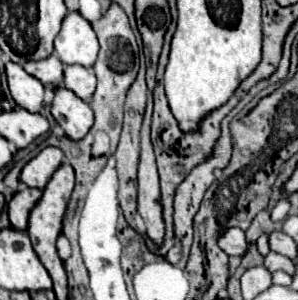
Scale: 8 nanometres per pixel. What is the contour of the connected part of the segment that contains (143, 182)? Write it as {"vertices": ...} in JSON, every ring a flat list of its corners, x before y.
{"vertices":[[150,103,148,111,144,115,142,133,140,133,140,165,138,165,138,213,146,223,146,233,154,243,162,243,164,237,164,223,162,223,162,207,158,203,160,199,160,187,158,187,158,173,156,173,156,161,154,161,154,149,150,141]]}

